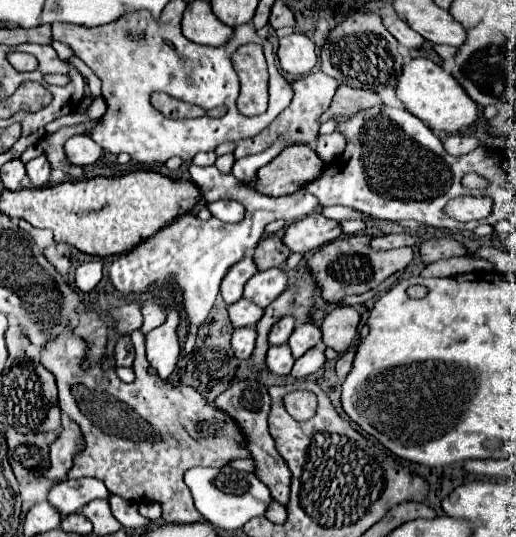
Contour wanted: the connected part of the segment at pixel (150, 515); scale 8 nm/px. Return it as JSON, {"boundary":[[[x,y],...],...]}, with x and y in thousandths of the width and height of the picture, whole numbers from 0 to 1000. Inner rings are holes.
{"boundary":[[[275,935],[271,939],[271,957],[287,968],[310,968],[314,965],[314,946],[302,935]]]}

